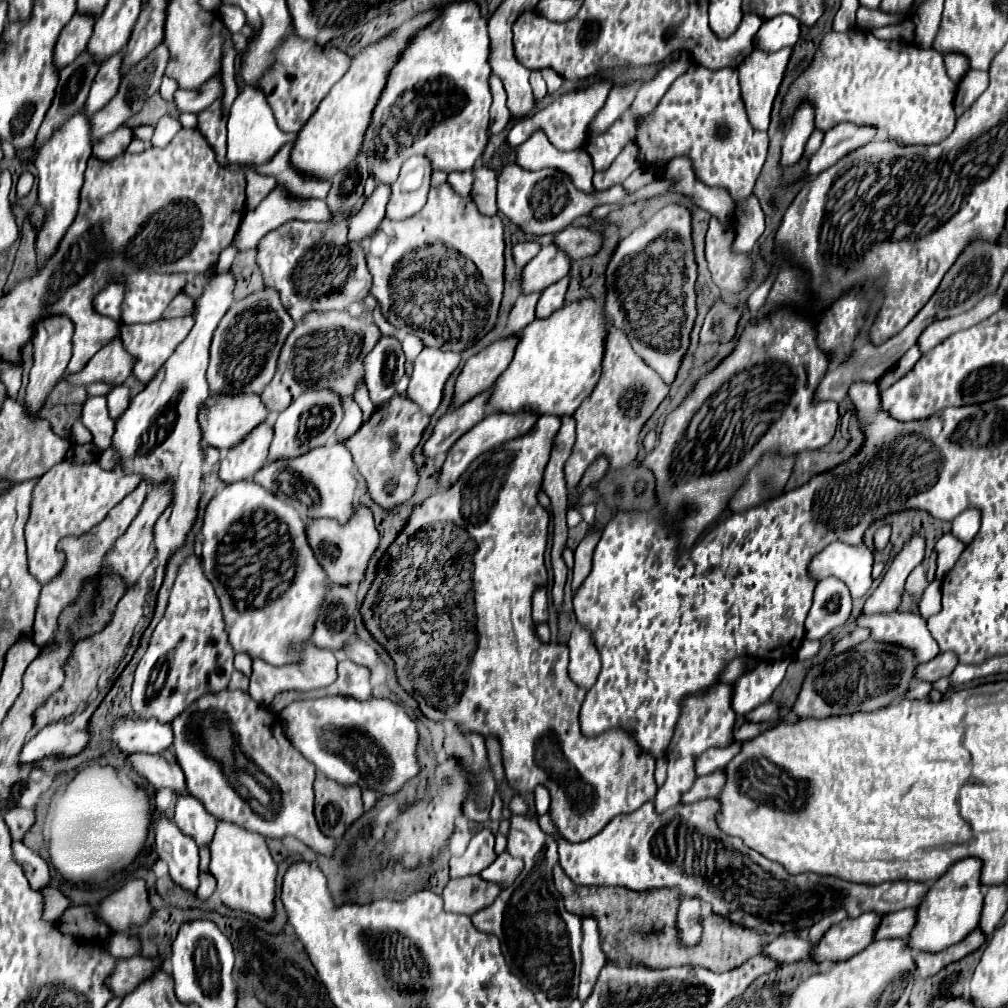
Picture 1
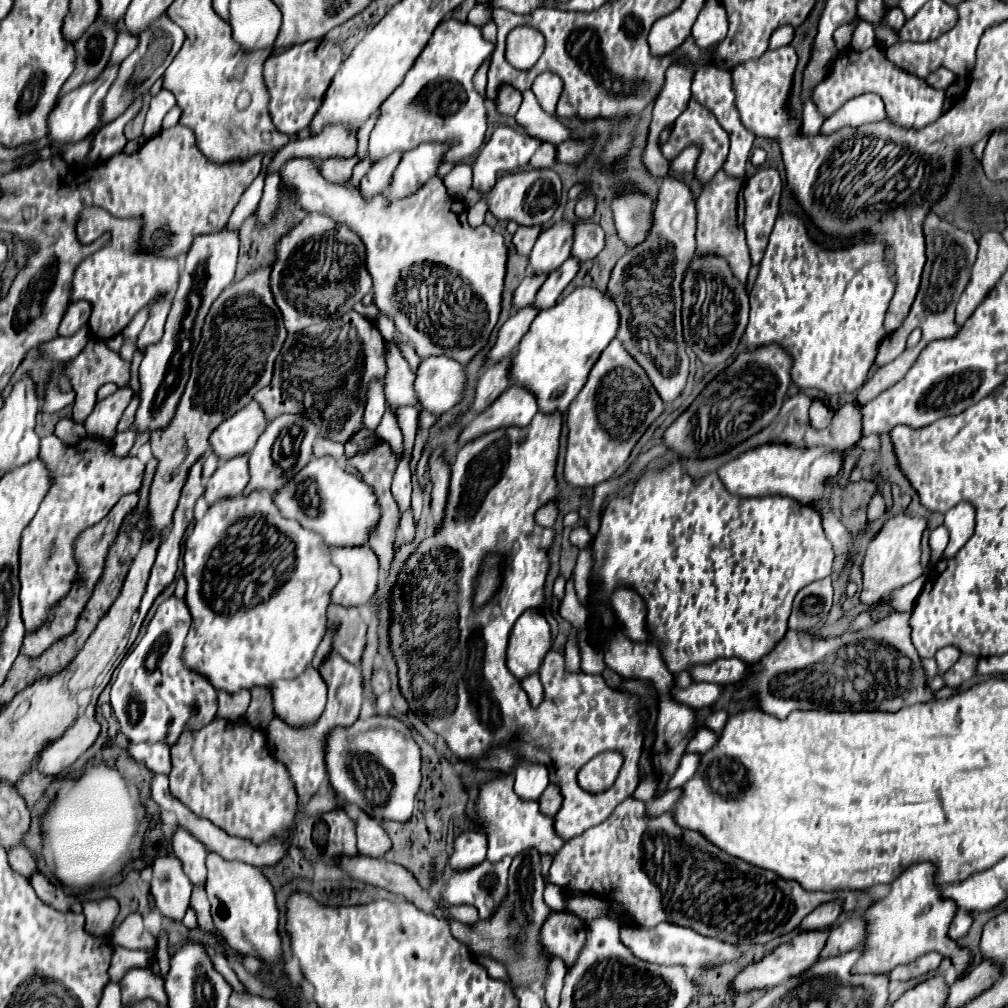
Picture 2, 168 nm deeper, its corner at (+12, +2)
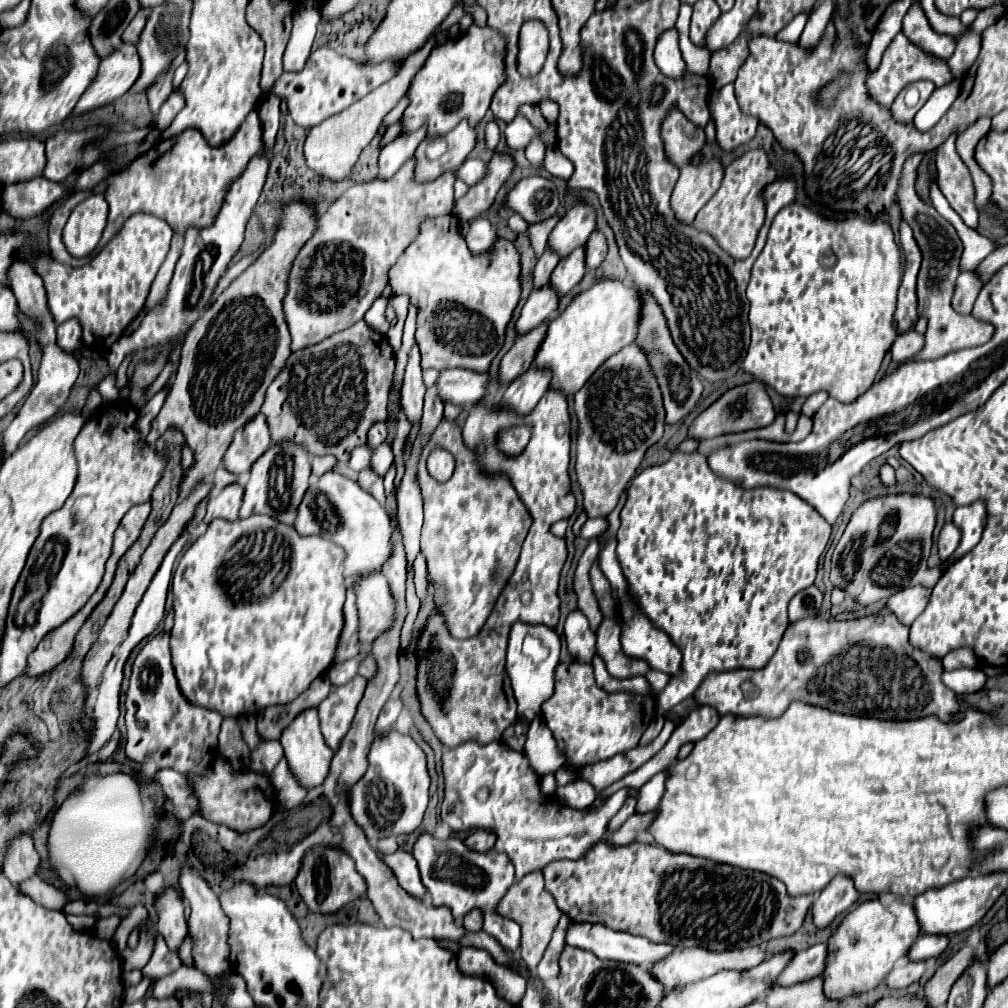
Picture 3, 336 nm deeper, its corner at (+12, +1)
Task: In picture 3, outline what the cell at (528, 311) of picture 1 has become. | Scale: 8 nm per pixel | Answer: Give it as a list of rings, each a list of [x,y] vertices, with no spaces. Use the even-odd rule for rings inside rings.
[[[552,249],[544,251],[544,255],[538,259],[536,269],[534,269],[534,287],[542,287],[550,281],[550,275],[552,275],[554,267],[558,265],[558,261],[560,261],[558,253],[554,253]]]

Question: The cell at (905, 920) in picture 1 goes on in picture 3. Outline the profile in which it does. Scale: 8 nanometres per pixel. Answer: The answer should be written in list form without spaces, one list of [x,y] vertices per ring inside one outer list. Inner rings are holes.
[[[814,945],[810,949],[804,949],[792,957],[792,961],[784,967],[780,977],[776,979],[776,985],[772,987],[790,987],[802,981],[810,981],[812,977],[818,977],[824,971],[824,959],[826,959],[826,945]]]

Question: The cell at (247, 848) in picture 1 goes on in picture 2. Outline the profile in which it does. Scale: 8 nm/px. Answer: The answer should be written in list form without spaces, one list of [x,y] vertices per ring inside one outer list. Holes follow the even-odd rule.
[[[208,852],[206,856],[208,880],[206,880],[206,894],[212,904],[212,920],[214,926],[222,932],[226,942],[244,954],[260,956],[266,960],[268,968],[278,962],[280,950],[280,936],[278,936],[278,908],[274,900],[274,890],[260,868],[244,862],[228,862],[220,858],[216,852]]]

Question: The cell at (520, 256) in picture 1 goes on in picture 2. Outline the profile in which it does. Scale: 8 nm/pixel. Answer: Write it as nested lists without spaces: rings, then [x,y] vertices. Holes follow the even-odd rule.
[[[520,226],[516,230],[516,234],[512,236],[512,244],[514,244],[516,252],[520,256],[528,256],[532,246],[534,246],[534,242],[536,242],[536,238],[538,238],[538,234],[540,234],[540,226],[532,226],[532,228]]]

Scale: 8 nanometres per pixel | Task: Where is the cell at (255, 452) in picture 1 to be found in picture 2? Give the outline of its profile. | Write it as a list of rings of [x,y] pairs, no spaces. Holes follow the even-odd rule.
[[[236,456],[222,462],[206,484],[206,502],[212,504],[222,496],[242,494],[248,478],[248,456]]]

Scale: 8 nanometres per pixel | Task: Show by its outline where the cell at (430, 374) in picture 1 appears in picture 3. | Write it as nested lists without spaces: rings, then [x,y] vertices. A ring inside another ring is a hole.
[[[444,369],[440,371],[438,389],[444,401],[452,401],[460,407],[470,407],[486,395],[490,375],[468,369]]]

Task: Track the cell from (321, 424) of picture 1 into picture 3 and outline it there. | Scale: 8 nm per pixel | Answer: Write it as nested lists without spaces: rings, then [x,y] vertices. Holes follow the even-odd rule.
[[[292,443],[272,445],[252,465],[250,479],[244,487],[244,503],[240,507],[238,517],[246,519],[252,513],[260,513],[260,515],[270,515],[284,525],[294,525],[296,509],[308,489],[308,477],[310,477],[310,455],[304,451],[304,447]]]

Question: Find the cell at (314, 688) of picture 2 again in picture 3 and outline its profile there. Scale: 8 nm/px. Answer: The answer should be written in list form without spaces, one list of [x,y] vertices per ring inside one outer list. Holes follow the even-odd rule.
[[[306,709],[290,723],[290,727],[280,737],[280,743],[284,747],[284,759],[288,761],[290,773],[296,777],[298,785],[302,785],[308,791],[326,781],[330,761],[332,761],[332,755],[334,755],[334,751],[324,743],[318,723],[320,723],[318,721],[318,711],[316,709]]]

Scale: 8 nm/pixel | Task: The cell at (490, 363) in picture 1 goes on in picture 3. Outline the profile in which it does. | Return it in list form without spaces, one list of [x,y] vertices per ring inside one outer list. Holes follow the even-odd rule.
[[[550,283],[540,289],[534,289],[522,307],[520,319],[516,321],[516,331],[528,333],[530,329],[542,325],[552,315],[556,315],[556,309],[558,309],[558,293],[552,289]]]

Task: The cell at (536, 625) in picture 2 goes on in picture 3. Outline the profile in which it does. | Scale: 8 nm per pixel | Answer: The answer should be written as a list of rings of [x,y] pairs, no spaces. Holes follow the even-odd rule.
[[[516,621],[510,629],[510,641],[508,641],[508,655],[506,655],[506,671],[514,689],[514,699],[518,703],[518,717],[532,721],[534,717],[540,715],[540,705],[552,697],[554,693],[554,669],[560,661],[560,637],[554,633],[554,643],[544,643],[544,647],[549,649],[548,656],[541,661],[526,657],[522,653],[522,639],[532,633],[532,624]],[[550,657],[550,658],[549,658]]]

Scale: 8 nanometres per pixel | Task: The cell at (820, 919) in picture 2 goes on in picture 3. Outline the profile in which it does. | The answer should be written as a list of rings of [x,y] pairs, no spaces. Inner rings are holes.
[[[834,877],[818,895],[818,899],[812,905],[814,925],[816,927],[828,927],[832,919],[846,909],[850,909],[858,901],[860,893],[854,889],[852,881],[848,877]]]

